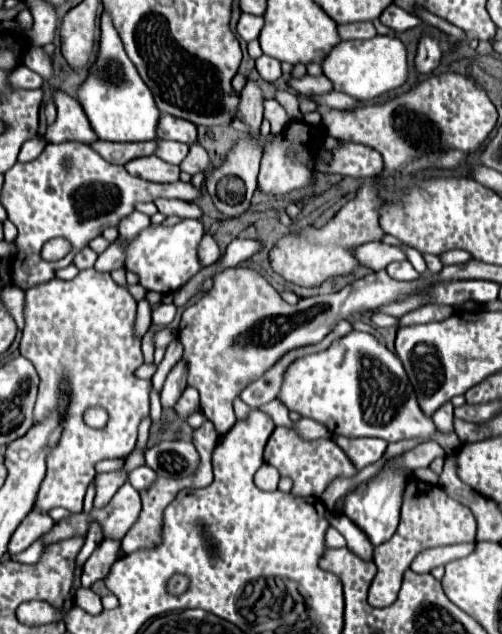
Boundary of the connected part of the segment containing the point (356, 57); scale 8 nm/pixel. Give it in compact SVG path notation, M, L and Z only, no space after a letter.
M375 36L373 40L341 42L339 46L335 46L333 54L323 60L323 74L333 82L335 90L345 92L357 100L373 100L407 82L407 48L395 36Z

